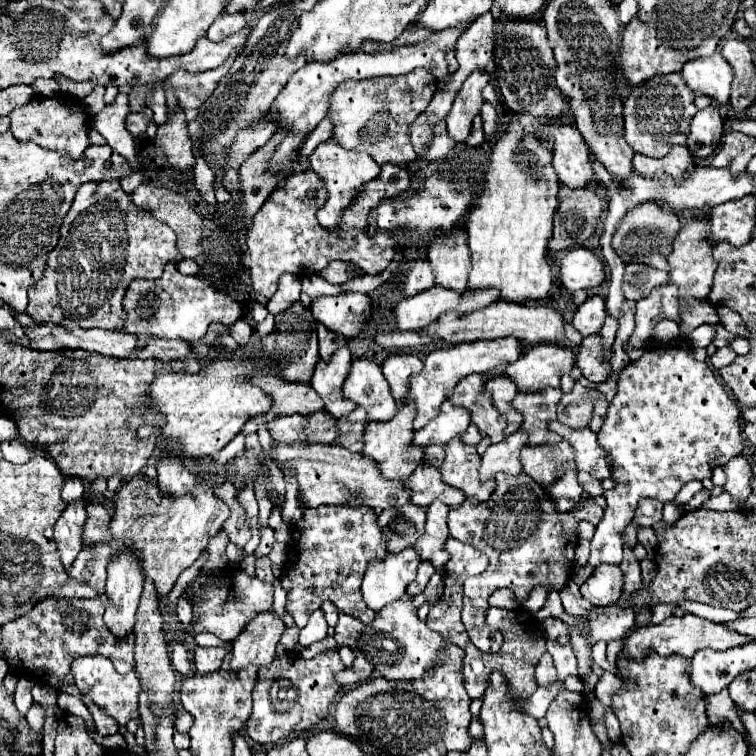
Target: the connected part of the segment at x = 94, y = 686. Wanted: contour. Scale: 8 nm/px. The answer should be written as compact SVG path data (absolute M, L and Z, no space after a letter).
M82 656L76 658L72 664L72 674L76 680L76 686L82 690L84 696L90 696L108 716L112 716L120 726L124 726L128 720L138 718L138 694L140 694L140 682L136 672L128 674L118 674L104 656Z

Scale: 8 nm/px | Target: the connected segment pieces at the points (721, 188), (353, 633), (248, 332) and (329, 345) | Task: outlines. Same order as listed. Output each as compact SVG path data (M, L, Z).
M592 158L592 166L594 166L594 174L596 174L596 180L604 184L606 188L606 194L608 194L608 214L606 214L606 220L604 220L604 232L600 236L600 250L602 250L602 256L610 268L610 290L608 290L608 298L606 298L606 310L610 316L618 318L620 316L620 304L624 302L624 296L622 296L622 274L624 274L624 262L618 258L618 254L614 252L612 248L612 236L618 228L618 222L624 218L624 214L632 208L632 206L638 206L640 202L666 202L668 208L672 210L696 210L696 208L712 208L712 206L718 206L718 204L724 204L728 200L736 200L736 198L742 198L746 194L752 194L754 190L754 182L752 182L752 174L744 172L740 174L740 178L734 178L732 172L728 168L712 168L712 166L706 166L706 168L696 168L690 178L686 178L684 182L672 182L672 180L666 180L666 182L656 182L656 180L648 180L648 178L640 178L640 174L632 174L630 178L626 180L616 180L612 178L604 166L600 166L600 162L596 162Z
M404 594L396 602L384 606L378 618L372 624L360 624L360 620L340 614L336 624L334 640L338 646L350 646L356 656L364 656L372 662L374 670L384 676L386 680L418 680L422 678L424 670L436 662L438 650L446 646L444 638L430 630L426 622L416 616L416 608L412 604L412 596Z
M238 318L238 320L234 322L234 326L228 328L228 330L230 330L232 338L234 338L240 346L248 344L248 340L250 340L250 336L252 336L252 326L246 322L246 318Z
M318 322L318 340L320 340L320 358L322 358L324 362L328 362L330 356L332 356L340 346L346 344L346 340L344 340L342 334L336 334L336 332L328 330L328 328L326 328L324 324L320 324L320 322Z

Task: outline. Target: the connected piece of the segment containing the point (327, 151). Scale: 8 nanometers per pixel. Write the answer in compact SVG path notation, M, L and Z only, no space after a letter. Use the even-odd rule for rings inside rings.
M334 138L322 142L310 156L310 166L312 170L324 180L326 192L328 192L328 202L324 208L318 210L318 222L322 228L326 230L338 230L338 222L342 212L346 210L346 206L350 206L350 202L354 200L356 190L368 182L370 178L376 178L376 174L380 174L380 166L374 162L372 156L368 156L366 152L358 152L358 150L344 150Z

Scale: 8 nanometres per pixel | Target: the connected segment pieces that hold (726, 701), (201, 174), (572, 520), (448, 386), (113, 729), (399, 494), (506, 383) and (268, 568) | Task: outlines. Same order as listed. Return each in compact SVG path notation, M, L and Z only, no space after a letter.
M724 688L720 694L708 696L706 702L708 702L708 704L706 704L706 708L708 708L706 712L708 712L708 718L710 718L710 726L728 720L734 730L738 730L740 734L746 734L746 732L744 732L744 726L742 726L742 720L740 720L740 716L736 714L736 704L734 704L732 698L728 696L728 688Z
M195 152L196 163L193 167L193 179L194 190L202 196L202 200L206 204L216 204L217 200L214 198L214 186L212 186L212 180L214 180L214 172L210 170L207 162L204 160L203 155Z
M496 474L498 488L486 502L468 498L462 506L452 508L448 516L450 536L474 546L490 558L490 566L484 574L468 578L464 582L464 610L462 622L472 644L482 652L498 652L502 646L502 632L486 624L488 598L498 588L510 588L516 600L522 604L528 600L536 586L548 586L562 590L574 570L574 548L578 544L578 524L582 520L598 524L602 518L602 506L588 496L570 514L556 510L550 494L528 474Z
M502 338L502 340L484 340L484 342L474 342L474 344L460 344L460 346L450 346L450 348L438 348L428 354L424 362L424 370L412 378L408 396L402 400L414 400L416 402L416 420L414 420L414 430L420 426L426 426L438 412L440 404L452 394L454 386L470 374L488 374L494 368L502 368L510 362L516 362L522 354L522 342L516 338Z
M86 698L84 704L88 706L88 710L90 710L90 714L92 714L94 722L96 722L96 730L98 730L102 736L110 736L110 734L116 734L116 732L118 732L118 724L112 722L112 718L108 718L90 698Z
M280 444L278 448L270 448L270 454L282 472L286 470L288 474L296 476L300 490L304 490L306 504L310 504L312 508L320 506L320 504L340 506L348 498L358 498L366 506L374 508L376 512L382 512L382 510L404 506L410 502L410 492L406 490L404 482L402 480L386 480L380 472L378 464L368 454L362 454L362 452L354 454L338 444L332 444L332 446Z
M502 374L502 376L494 376L494 378L490 378L490 380L486 382L486 390L492 392L494 406L496 406L496 408L506 416L506 420L508 420L508 426L506 426L506 430L504 430L504 436L514 434L514 432L522 426L522 422L524 422L524 416L512 406L514 396L518 394L518 388L516 388L514 380L508 378L508 376L504 376L504 374Z
M268 557L256 560L256 576L262 581L270 584L274 583L275 577L272 573L272 563Z

